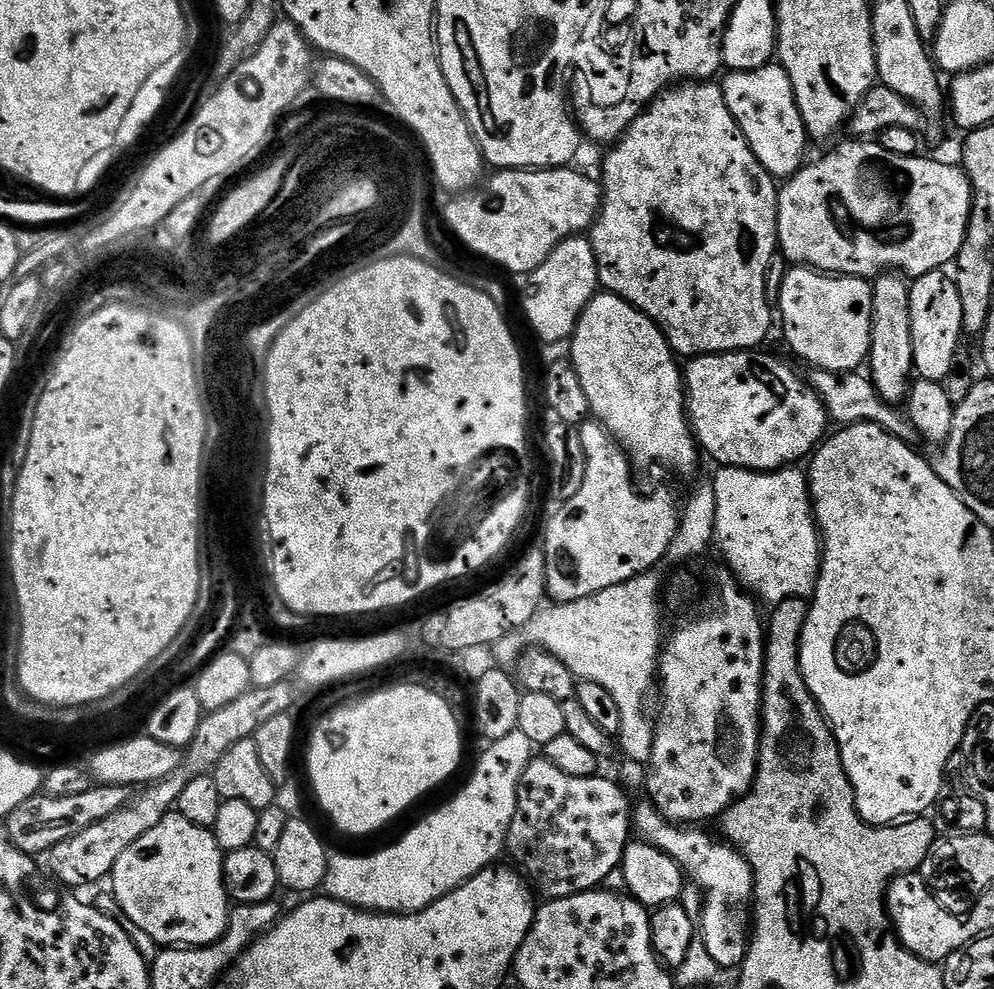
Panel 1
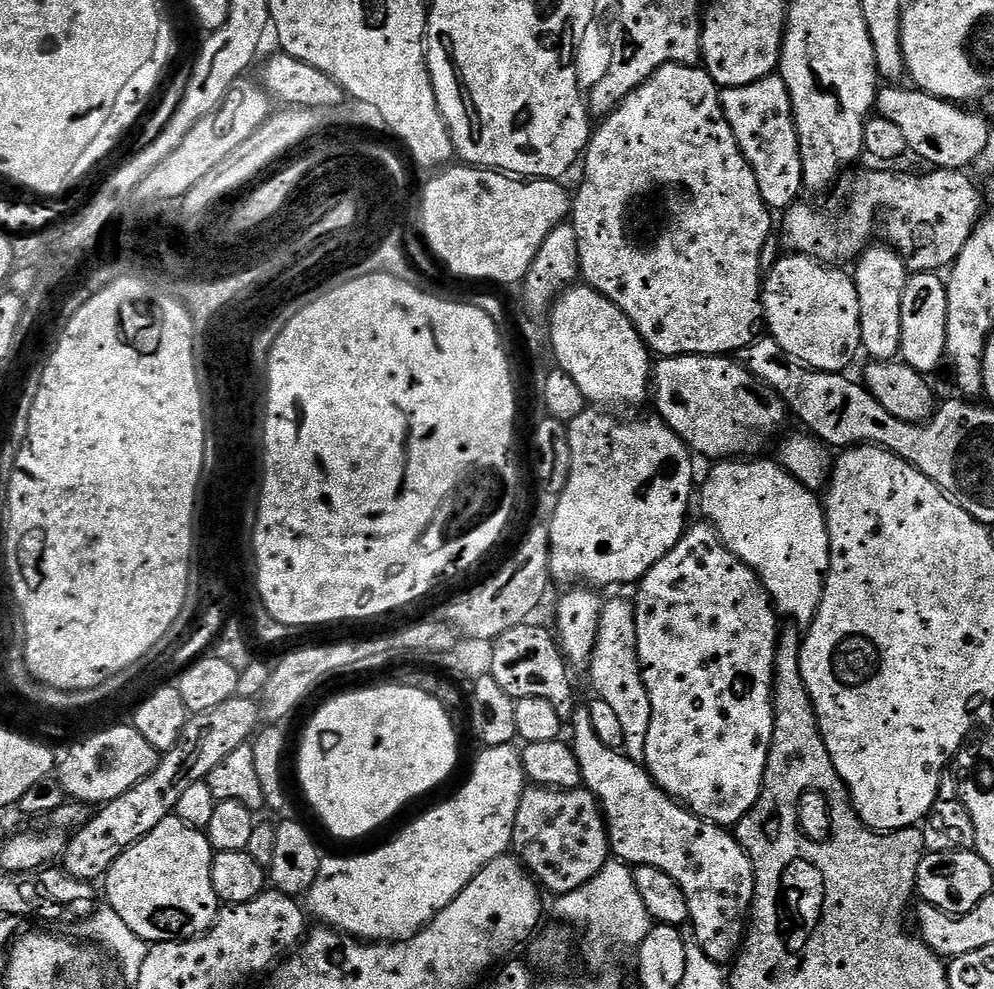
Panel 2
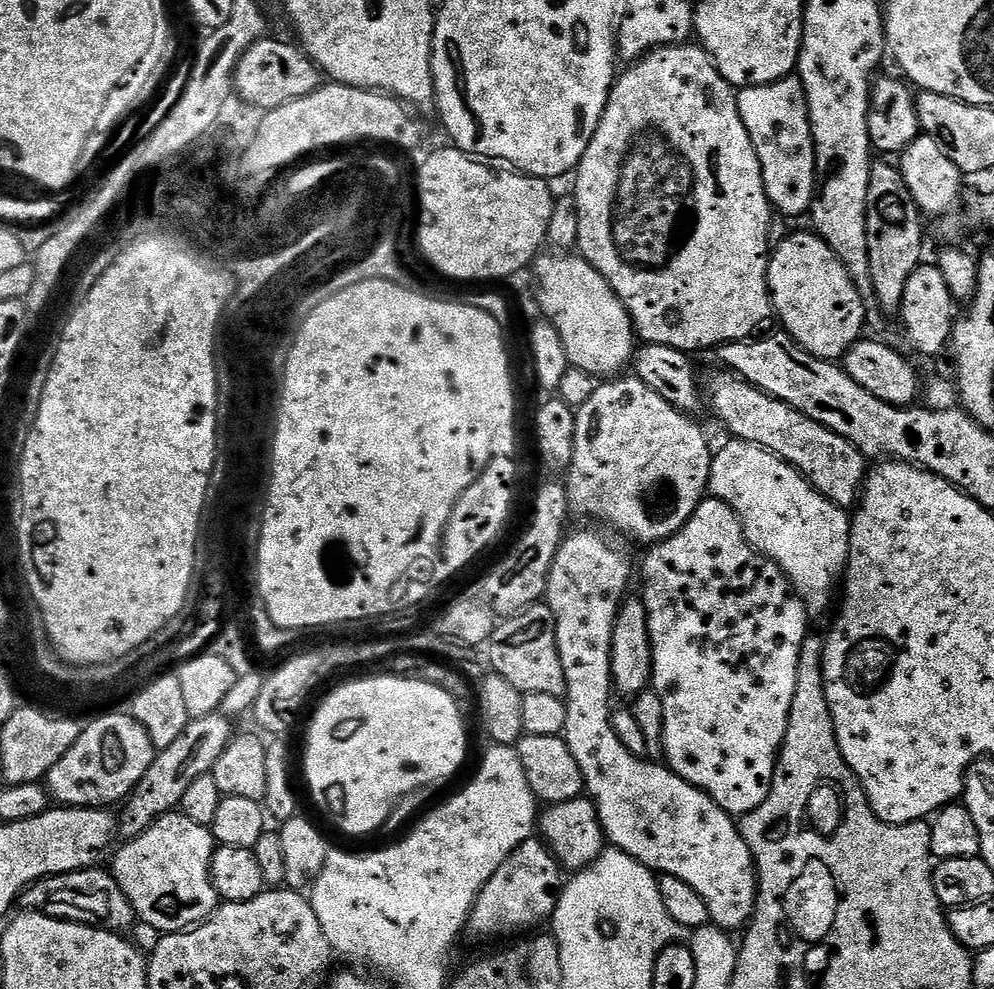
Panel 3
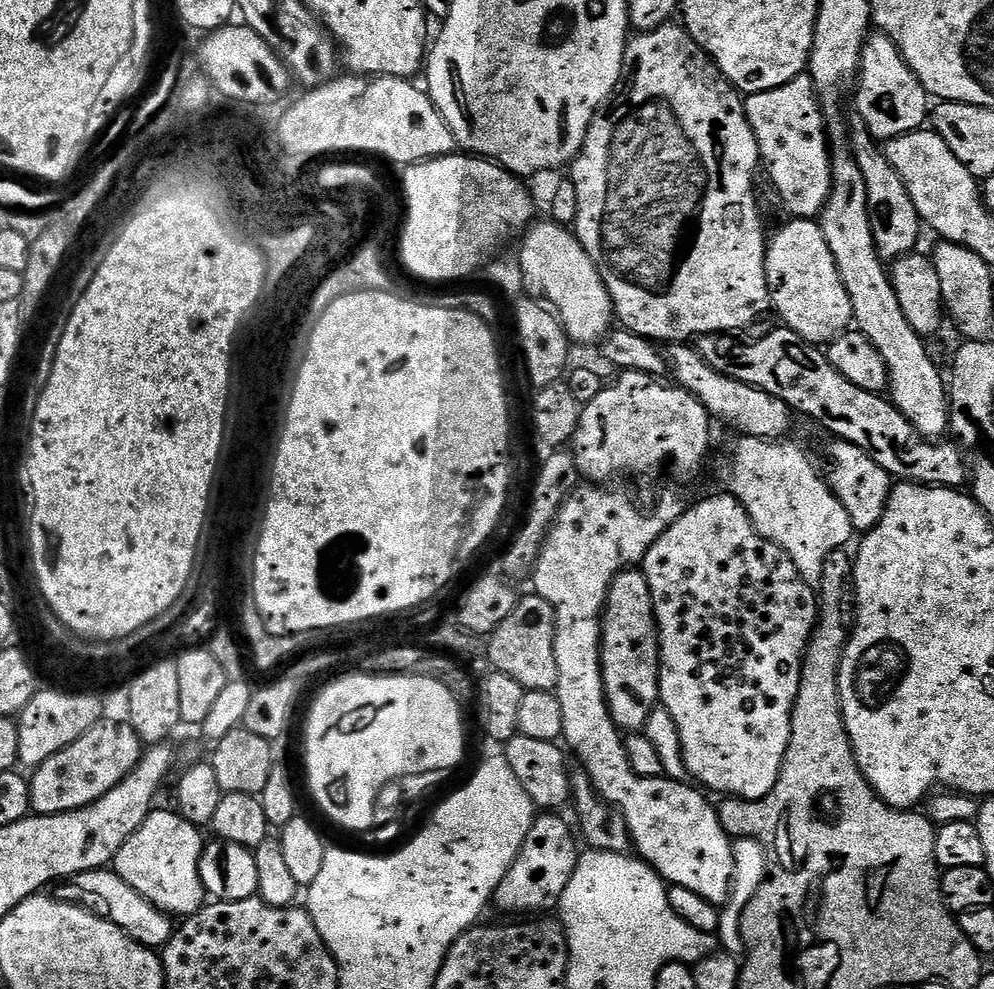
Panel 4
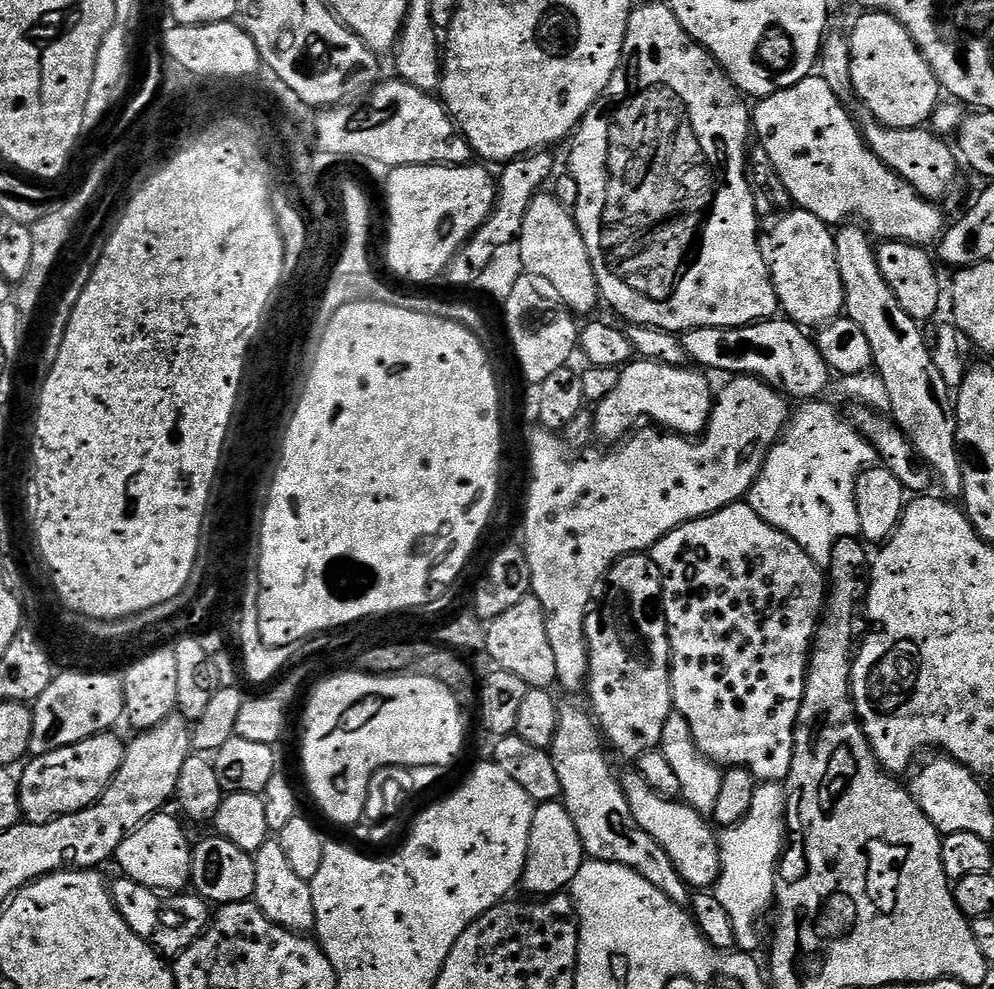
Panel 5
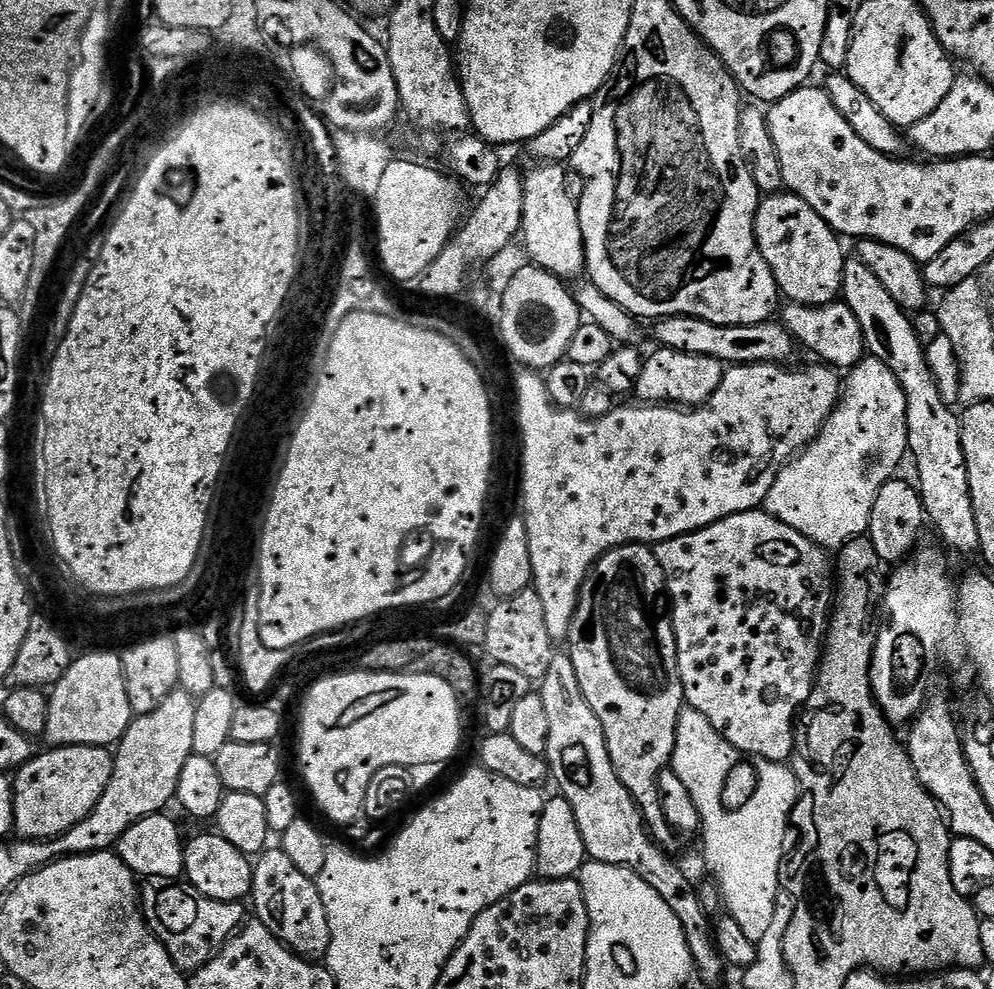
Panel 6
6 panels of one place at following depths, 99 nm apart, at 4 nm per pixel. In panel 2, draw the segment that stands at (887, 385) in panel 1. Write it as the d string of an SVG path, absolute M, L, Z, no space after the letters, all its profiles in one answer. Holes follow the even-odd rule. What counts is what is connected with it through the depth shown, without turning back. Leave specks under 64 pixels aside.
M871 245L861 253L857 261L858 268L854 271L854 279L859 290L859 302L862 306L862 332L861 347L865 351L872 351L875 359L895 359L903 347L902 336L902 302L905 301L906 286L910 279L910 271L905 260L894 250L886 246Z

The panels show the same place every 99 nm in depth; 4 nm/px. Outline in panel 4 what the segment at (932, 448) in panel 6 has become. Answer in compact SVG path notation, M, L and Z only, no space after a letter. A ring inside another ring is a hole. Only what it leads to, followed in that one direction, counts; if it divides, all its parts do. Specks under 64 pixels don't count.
M842 142L831 149L832 157L832 193L824 203L824 211L818 217L822 234L826 234L826 242L830 246L830 254L834 254L834 262L838 266L838 274L846 286L846 294L850 294L852 303L852 319L855 327L865 338L882 354L882 362L888 367L888 382L890 385L890 399L896 408L914 426L914 430L925 441L936 442L941 439L943 432L949 431L948 427L948 394L946 380L940 377L932 356L928 353L925 337L920 336L906 322L906 314L902 314L902 306L898 302L898 294L892 285L891 275L886 271L885 261L880 259L875 246L874 234L871 230L871 214L868 212L866 182L859 169L858 162L852 155L849 145Z

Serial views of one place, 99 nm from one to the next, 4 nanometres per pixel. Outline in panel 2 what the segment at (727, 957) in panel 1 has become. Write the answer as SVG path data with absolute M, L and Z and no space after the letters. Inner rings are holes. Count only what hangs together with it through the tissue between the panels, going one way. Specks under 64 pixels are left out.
M590 719L577 722L576 737L571 737L570 743L580 762L584 784L599 797L605 812L613 855L629 865L657 868L674 877L685 895L690 896L689 915L702 932L705 951L720 962L735 955L747 939L756 898L756 867L746 847L727 827L705 820L676 797L669 796L643 763L635 764L620 750L600 740Z

